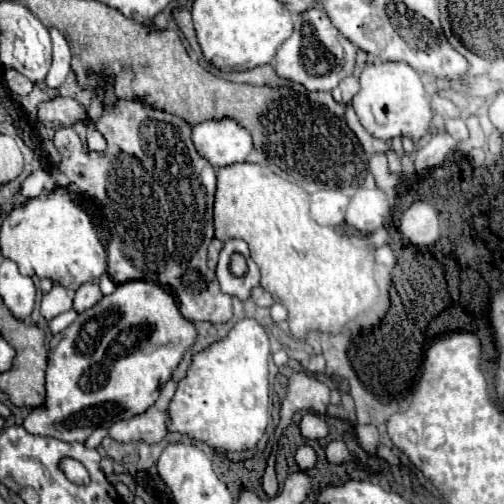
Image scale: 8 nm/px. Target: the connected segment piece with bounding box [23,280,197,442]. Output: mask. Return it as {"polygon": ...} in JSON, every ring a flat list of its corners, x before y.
{"polygon":[[133,280,119,284,111,296,103,296,99,304,77,316,77,320,49,342,49,364,45,374,45,404,33,408,23,428,37,436,53,436,65,442,85,442,99,426,109,428,115,422,129,420,147,412,157,400,159,386,171,378,183,352,195,342,195,326,179,312,173,296,153,282]]}

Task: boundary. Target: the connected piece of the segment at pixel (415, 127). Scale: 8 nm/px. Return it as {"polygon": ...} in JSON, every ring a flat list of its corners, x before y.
{"polygon":[[377,62,369,64,361,72,361,90,353,98,353,108,363,124,363,128,379,138,379,140,393,140,393,138,411,138,413,142,421,140,429,134,433,122,433,110,429,98,425,94,421,76,403,62]]}

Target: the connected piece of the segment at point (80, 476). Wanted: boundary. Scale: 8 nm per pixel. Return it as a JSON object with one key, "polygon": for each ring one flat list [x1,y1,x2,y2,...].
{"polygon":[[63,458,63,460,59,462,59,468,63,470,63,474,65,474,73,484,85,486,85,484,89,482,89,472,87,472,87,468,85,468,79,460]]}

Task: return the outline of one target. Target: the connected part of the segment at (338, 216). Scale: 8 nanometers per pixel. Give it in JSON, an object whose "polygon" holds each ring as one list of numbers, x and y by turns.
{"polygon":[[341,188,319,190,311,194,311,216,317,224,339,226,343,224,347,204,349,204,349,196,343,194]]}

